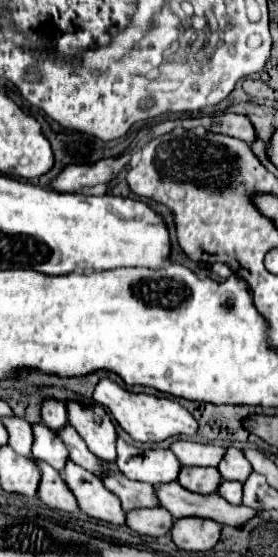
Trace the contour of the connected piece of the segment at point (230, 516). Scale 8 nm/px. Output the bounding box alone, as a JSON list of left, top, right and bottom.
[158,482,256,528]

